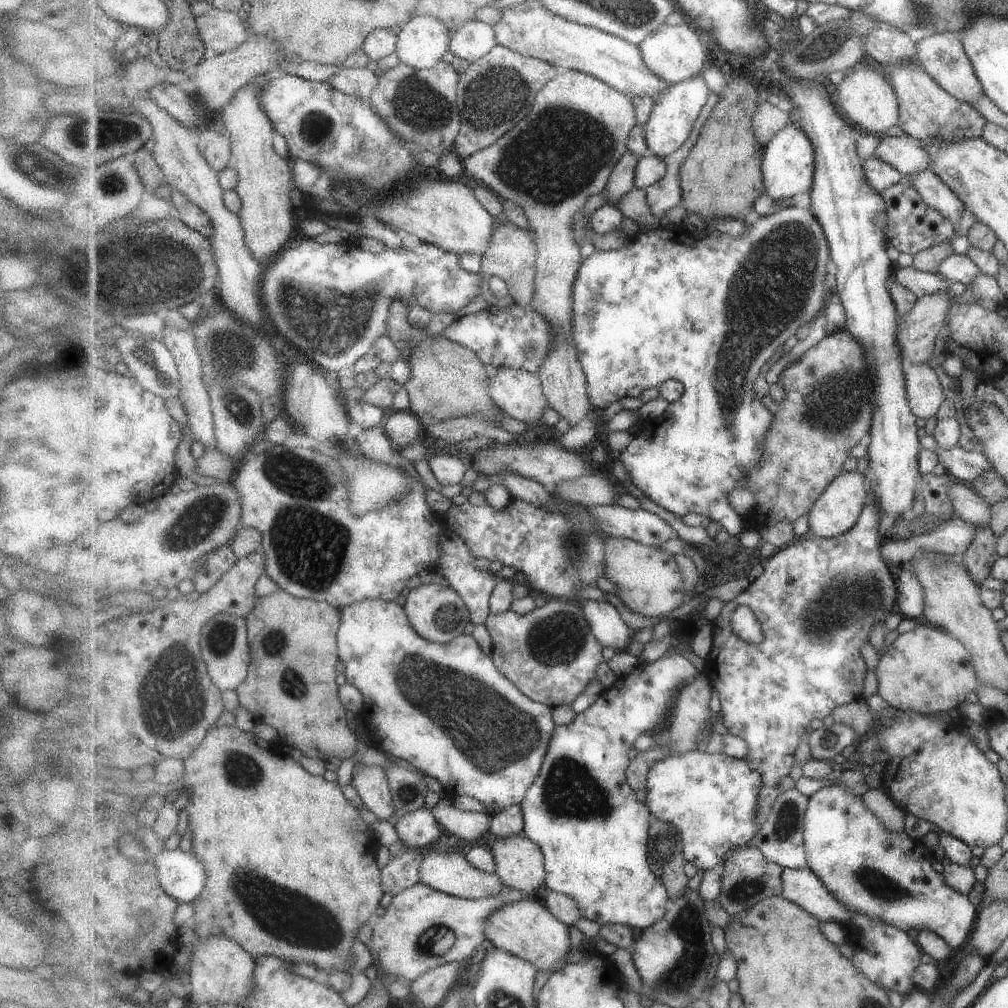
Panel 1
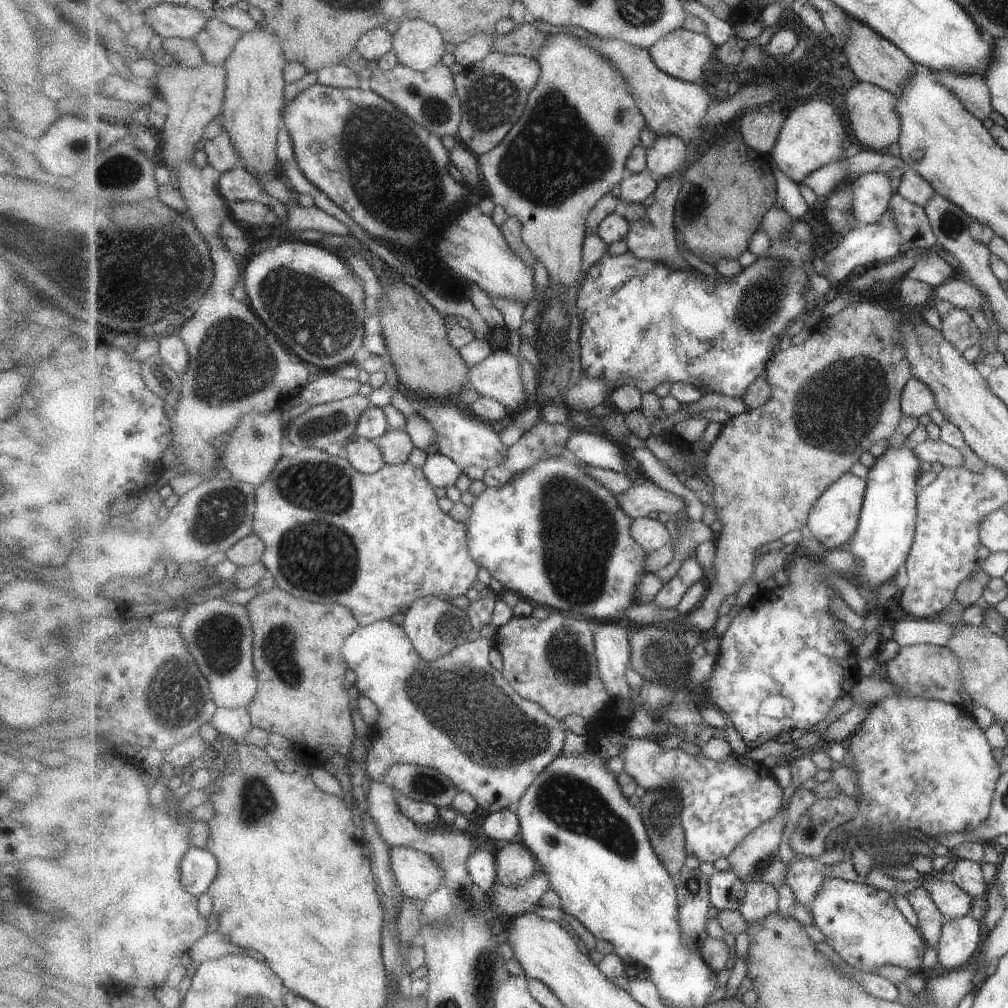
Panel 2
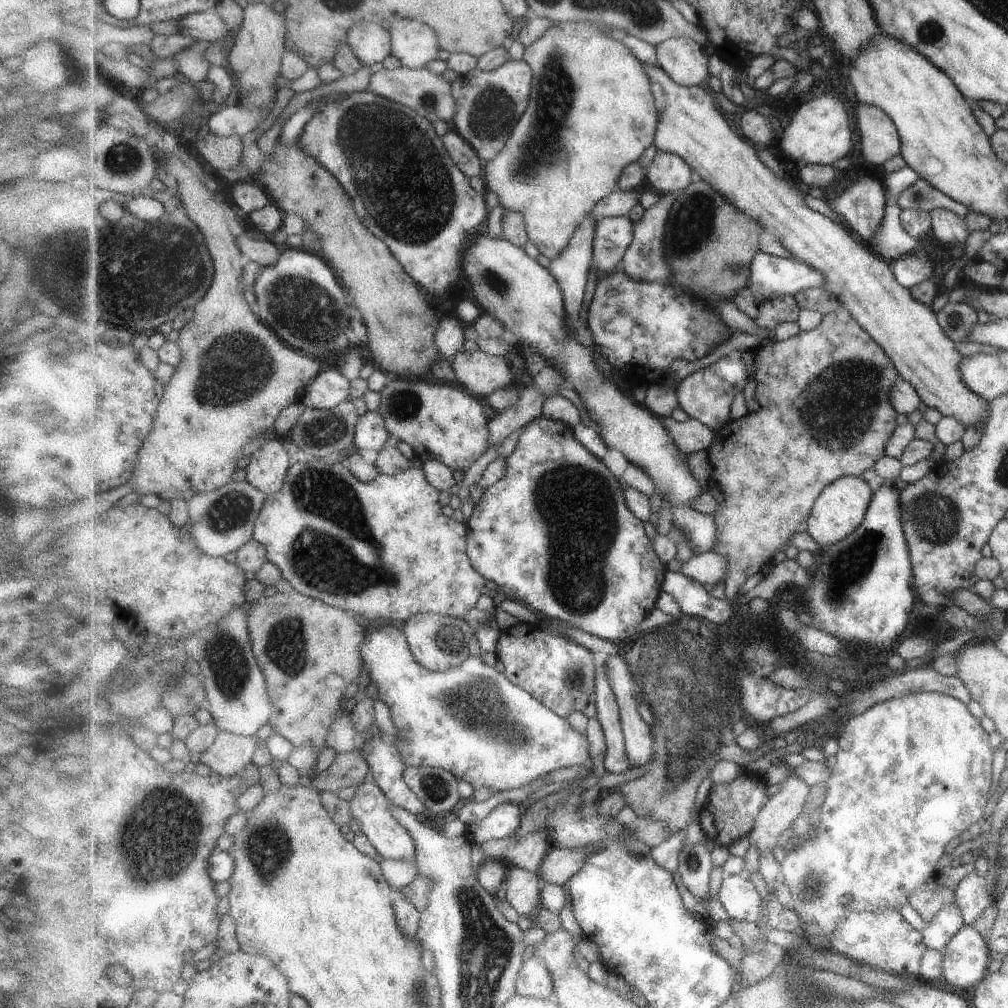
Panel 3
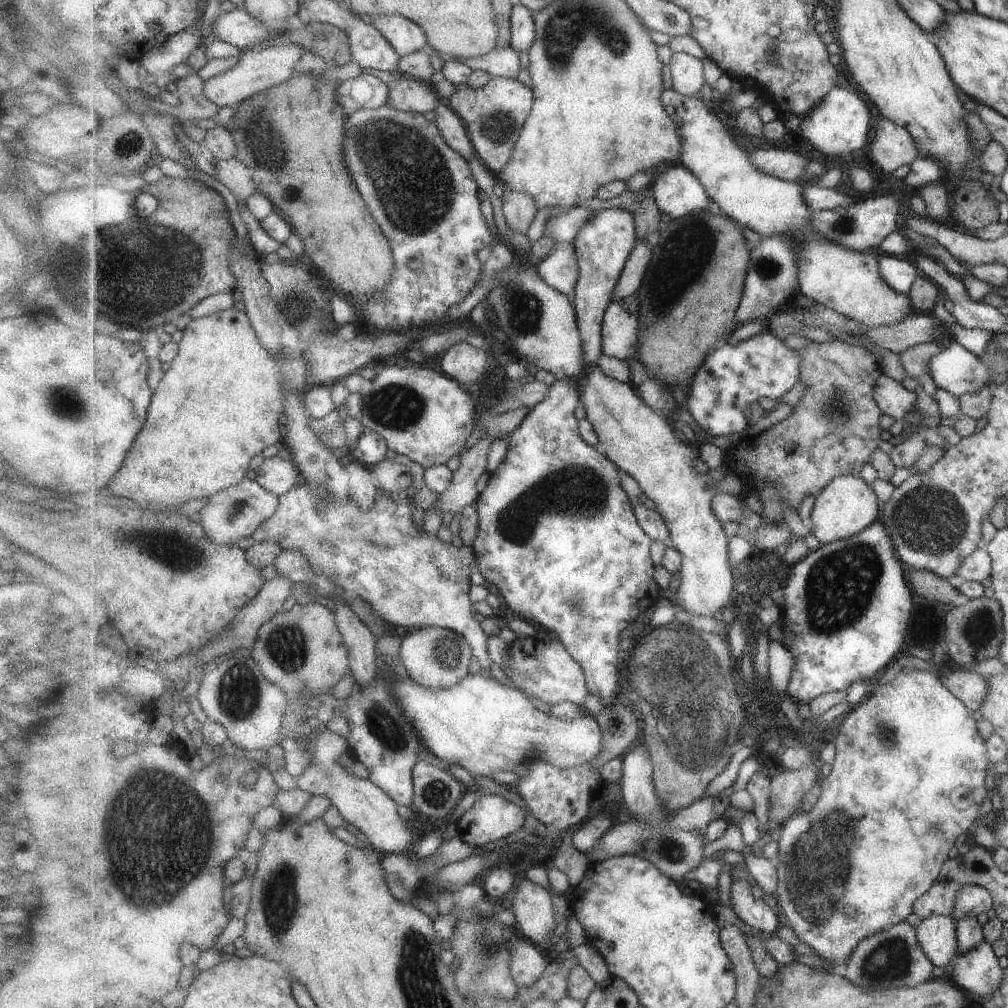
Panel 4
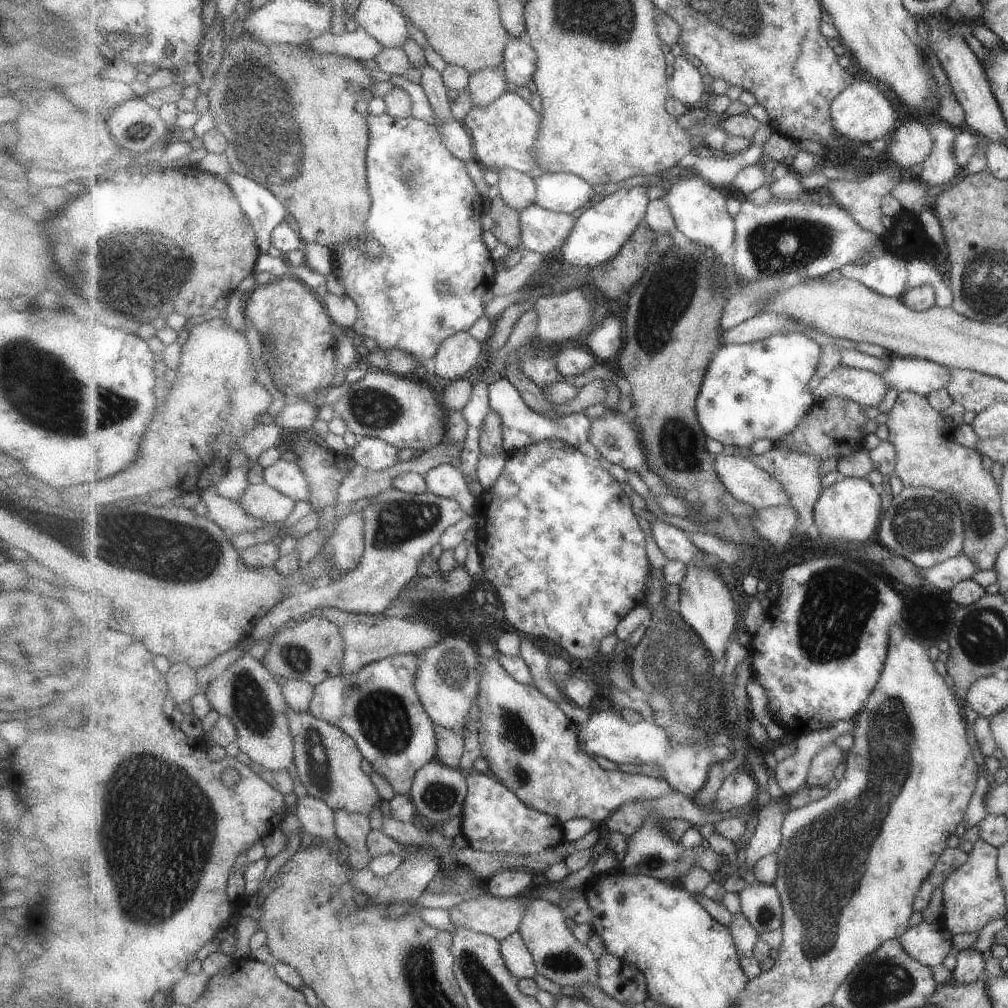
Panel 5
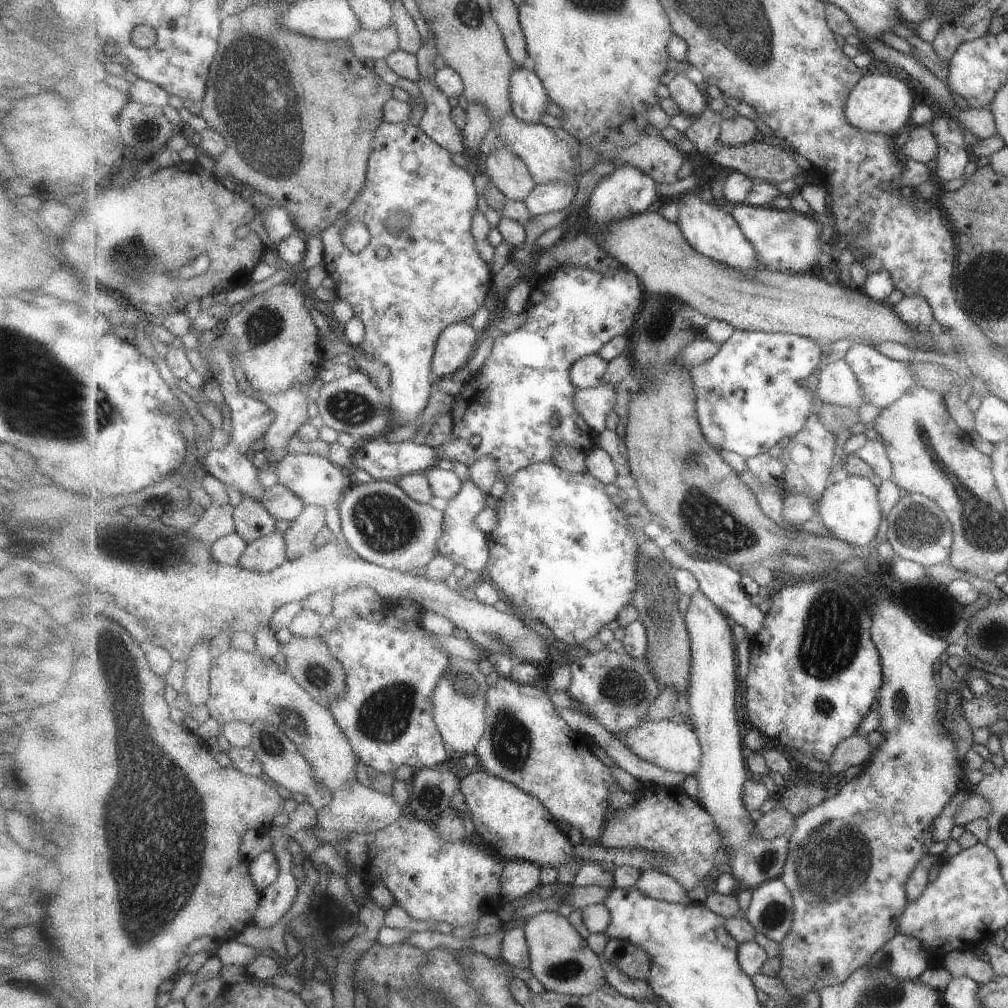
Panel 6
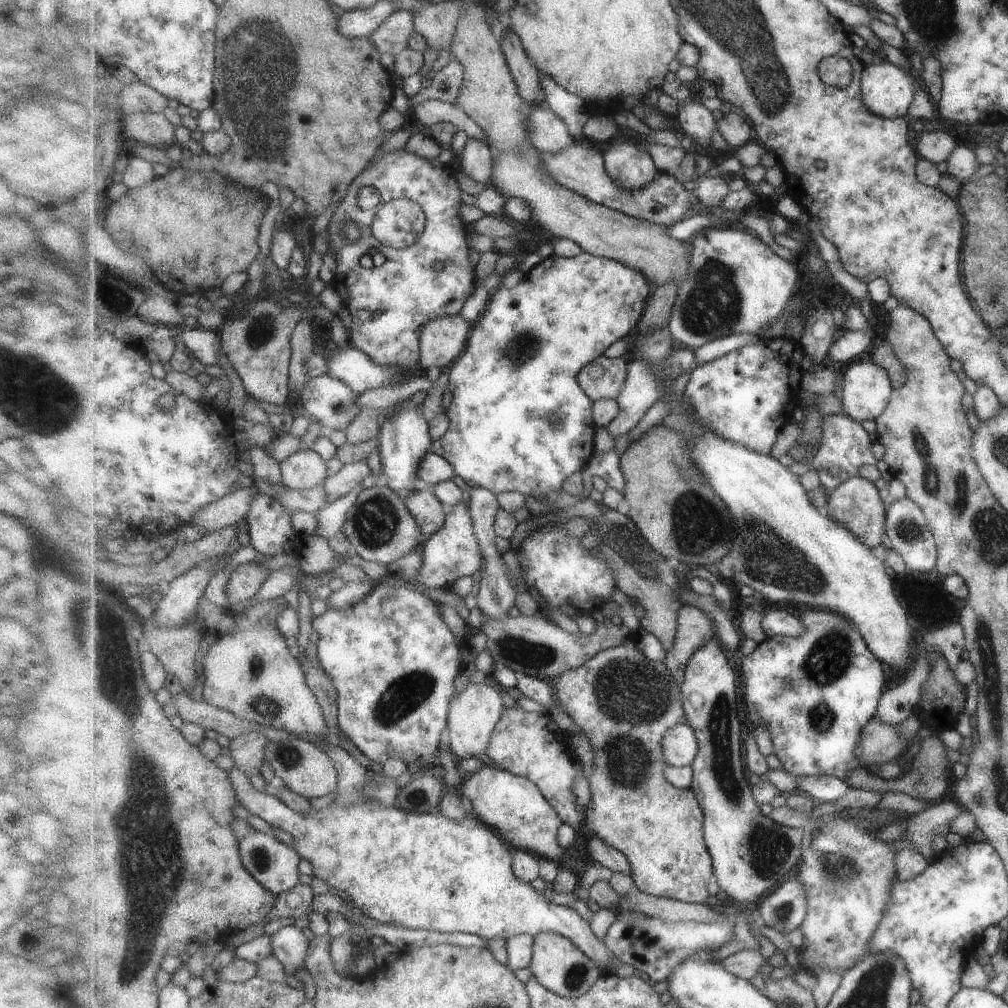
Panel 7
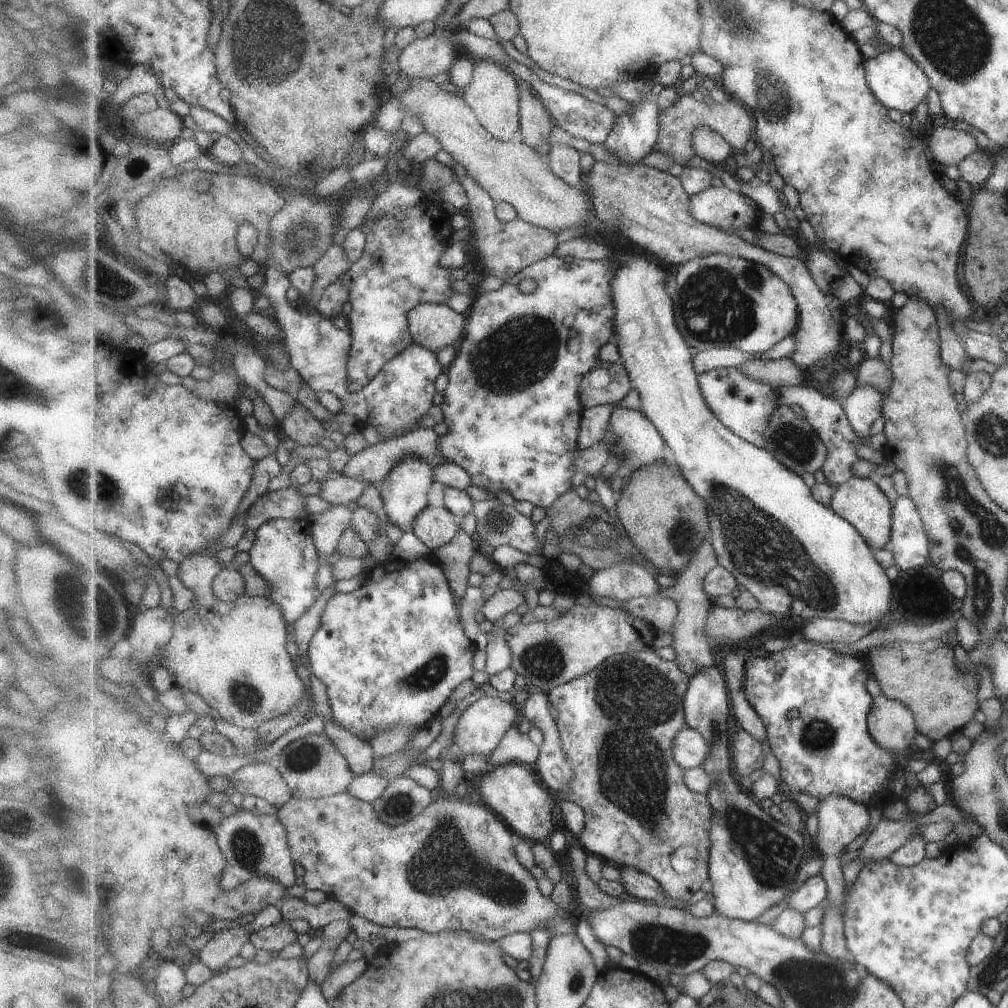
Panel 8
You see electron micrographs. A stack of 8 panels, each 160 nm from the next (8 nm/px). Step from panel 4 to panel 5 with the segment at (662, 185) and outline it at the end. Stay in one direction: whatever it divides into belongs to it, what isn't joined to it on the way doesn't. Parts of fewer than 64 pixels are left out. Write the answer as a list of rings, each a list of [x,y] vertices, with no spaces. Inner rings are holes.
[[[692,173],[680,177],[680,180],[671,186],[663,199],[675,220],[677,230],[694,243],[713,251],[718,257],[730,256],[736,242],[736,221],[735,218],[733,220],[729,216],[725,191],[713,186],[702,176]]]

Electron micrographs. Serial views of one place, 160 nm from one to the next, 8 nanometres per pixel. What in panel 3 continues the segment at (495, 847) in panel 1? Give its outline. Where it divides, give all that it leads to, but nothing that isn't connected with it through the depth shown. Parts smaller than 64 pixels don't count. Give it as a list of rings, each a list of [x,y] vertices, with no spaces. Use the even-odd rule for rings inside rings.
[[[513,865],[506,871],[502,884],[504,900],[513,905],[524,917],[532,916],[541,907],[538,873],[519,865]]]

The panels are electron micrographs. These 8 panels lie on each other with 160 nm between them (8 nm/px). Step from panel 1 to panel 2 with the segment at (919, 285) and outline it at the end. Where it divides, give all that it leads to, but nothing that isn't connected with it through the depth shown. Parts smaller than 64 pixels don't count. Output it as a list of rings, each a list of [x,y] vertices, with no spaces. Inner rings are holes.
[[[955,276],[951,280],[934,287],[932,296],[934,300],[948,300],[953,306],[959,308],[974,308],[981,311],[986,296],[975,286]]]

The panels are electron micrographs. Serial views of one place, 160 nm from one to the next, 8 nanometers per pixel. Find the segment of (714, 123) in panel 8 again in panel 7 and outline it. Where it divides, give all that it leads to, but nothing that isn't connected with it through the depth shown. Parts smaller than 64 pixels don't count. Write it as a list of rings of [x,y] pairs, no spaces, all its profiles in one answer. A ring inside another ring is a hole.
[[[737,109],[723,115],[717,121],[718,132],[727,142],[728,147],[741,149],[755,139],[755,131],[749,119]]]

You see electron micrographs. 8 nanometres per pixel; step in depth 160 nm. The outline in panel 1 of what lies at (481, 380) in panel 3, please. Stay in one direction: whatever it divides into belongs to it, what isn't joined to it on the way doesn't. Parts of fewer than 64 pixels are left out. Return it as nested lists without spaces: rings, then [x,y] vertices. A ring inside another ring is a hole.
[[[495,367],[496,372],[488,380],[490,382],[490,394],[495,404],[506,414],[524,423],[537,424],[541,429],[543,423],[541,416],[550,407],[548,398],[545,396],[544,387],[537,373],[511,367]]]

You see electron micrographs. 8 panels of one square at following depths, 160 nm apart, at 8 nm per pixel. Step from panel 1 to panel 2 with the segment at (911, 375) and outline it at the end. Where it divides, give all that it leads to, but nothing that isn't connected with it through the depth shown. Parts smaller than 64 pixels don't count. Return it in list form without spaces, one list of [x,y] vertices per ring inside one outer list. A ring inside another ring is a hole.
[[[913,377],[905,385],[901,406],[905,416],[921,418],[938,408],[936,392],[926,382]]]

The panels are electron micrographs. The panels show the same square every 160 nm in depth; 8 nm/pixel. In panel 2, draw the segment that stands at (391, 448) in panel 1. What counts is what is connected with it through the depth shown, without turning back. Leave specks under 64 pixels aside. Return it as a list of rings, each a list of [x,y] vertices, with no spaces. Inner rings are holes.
[[[353,438],[345,445],[346,459],[362,473],[374,473],[386,465],[386,460],[377,441]]]

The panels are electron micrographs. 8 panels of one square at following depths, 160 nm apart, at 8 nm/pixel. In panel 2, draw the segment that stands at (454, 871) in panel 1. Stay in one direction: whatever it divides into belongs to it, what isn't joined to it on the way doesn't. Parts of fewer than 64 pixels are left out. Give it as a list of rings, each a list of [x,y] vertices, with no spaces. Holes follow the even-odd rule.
[[[394,845],[391,847],[390,860],[392,871],[404,897],[423,901],[444,882],[445,871],[440,869],[440,864],[434,861],[429,853],[411,847]]]

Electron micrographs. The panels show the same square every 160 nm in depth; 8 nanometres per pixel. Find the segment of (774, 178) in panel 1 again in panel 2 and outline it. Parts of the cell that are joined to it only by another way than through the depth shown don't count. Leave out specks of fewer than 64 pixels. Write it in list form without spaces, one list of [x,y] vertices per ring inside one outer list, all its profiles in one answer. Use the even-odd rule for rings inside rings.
[[[813,100],[789,112],[771,157],[781,172],[796,183],[803,184],[811,173],[843,158],[845,151],[843,144],[845,144],[845,128],[841,118],[837,116],[835,107],[821,100]]]

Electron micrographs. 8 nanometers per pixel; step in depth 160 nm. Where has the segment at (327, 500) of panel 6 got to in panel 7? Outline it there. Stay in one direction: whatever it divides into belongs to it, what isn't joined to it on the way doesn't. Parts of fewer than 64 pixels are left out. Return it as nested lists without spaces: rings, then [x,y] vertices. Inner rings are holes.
[[[299,449],[279,466],[280,482],[292,489],[312,489],[330,477],[327,461],[315,449]]]

